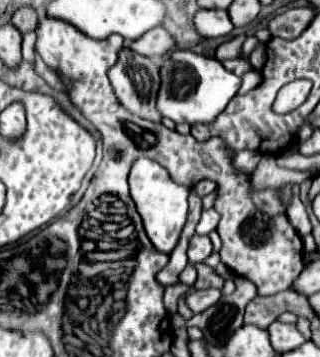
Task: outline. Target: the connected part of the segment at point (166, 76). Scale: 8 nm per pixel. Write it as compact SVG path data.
M179 49L161 63L161 89L157 97L157 109L163 117L173 119L175 123L211 123L237 95L239 87L241 77L227 71L217 59Z

